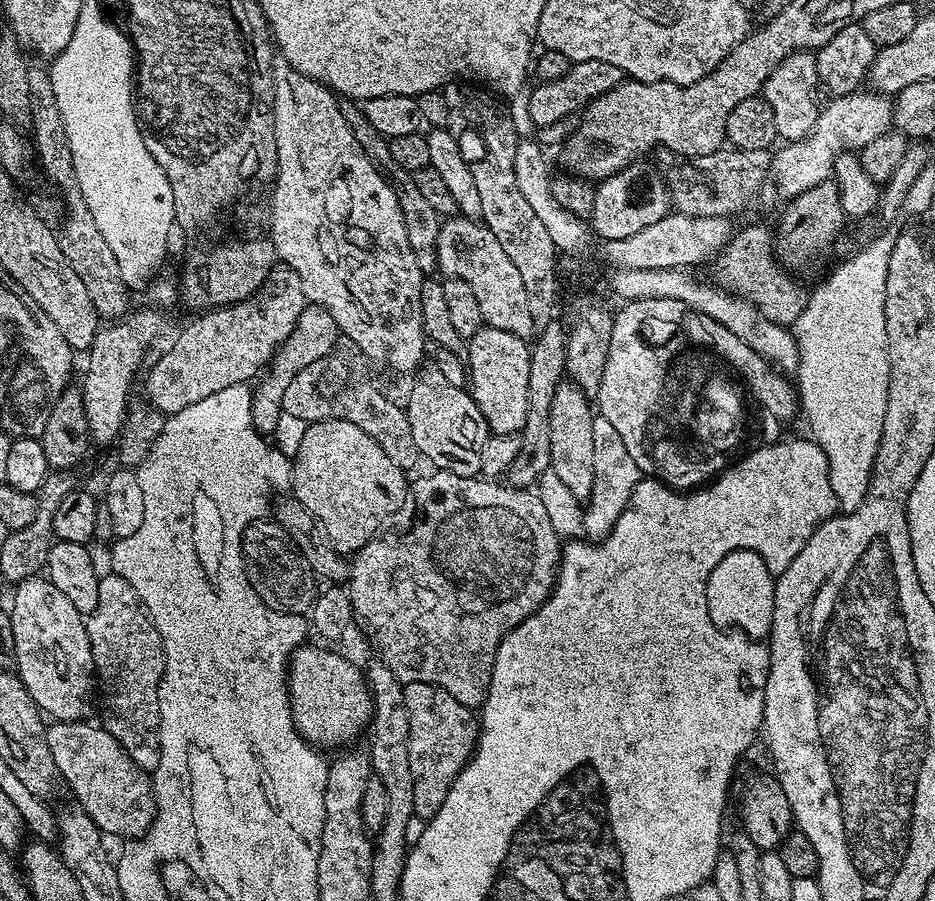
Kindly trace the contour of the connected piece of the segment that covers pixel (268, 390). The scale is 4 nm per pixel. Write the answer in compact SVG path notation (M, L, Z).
M306 306L298 318L291 334L281 342L276 349L276 355L270 361L270 370L263 373L259 381L260 389L257 387L252 394L252 424L256 431L261 434L271 434L278 423L278 416L282 411L282 394L286 394L286 386L290 386L290 381L298 370L310 366L310 362L318 362L326 354L330 354L333 348L337 347L338 329L334 318L325 308Z

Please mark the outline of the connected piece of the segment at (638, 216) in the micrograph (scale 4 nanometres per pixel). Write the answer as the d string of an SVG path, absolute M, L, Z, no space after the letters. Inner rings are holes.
M637 162L618 170L610 178L599 181L595 185L593 212L590 214L591 231L601 241L618 241L630 238L630 234L638 234L646 226L654 226L658 218L669 215L670 203L668 186L663 175L651 172L644 162Z

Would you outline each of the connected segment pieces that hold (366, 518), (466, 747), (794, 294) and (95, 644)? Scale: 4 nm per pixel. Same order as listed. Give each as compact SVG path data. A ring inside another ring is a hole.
M311 421L291 461L291 495L310 510L315 520L322 516L322 522L374 522L374 527L379 529L391 512L409 503L410 480L404 477L405 469L390 462L386 450L366 430L358 430L354 422Z
M426 682L404 685L406 714L410 718L408 749L410 775L414 777L414 813L421 821L438 814L438 806L446 802L456 775L468 764L480 737L478 716L467 704L458 702L446 690Z
M748 224L737 231L721 252L711 261L711 279L715 285L726 292L734 292L743 300L749 300L770 322L785 326L795 325L810 299L809 289L799 284L782 267L774 251L774 236L764 224ZM792 279L792 280L791 280Z
M101 575L98 606L86 617L92 667L98 681L98 704L104 711L102 727L126 750L145 772L158 766L160 757L160 711L158 686L164 673L164 643L152 619L144 611L138 594L126 578Z

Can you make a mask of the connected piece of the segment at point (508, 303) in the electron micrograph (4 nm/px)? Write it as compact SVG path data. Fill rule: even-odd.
M461 216L445 219L439 228L436 262L437 269L441 273L444 272L445 277L460 277L474 291L478 306L481 307L484 324L487 327L506 330L507 333L512 333L523 340L529 339L535 333L536 327L530 315L530 306L527 305L522 277L519 276L519 271L515 269L514 262L507 257L506 250L503 250L502 246L499 245L498 238L495 238L493 232L481 221Z

